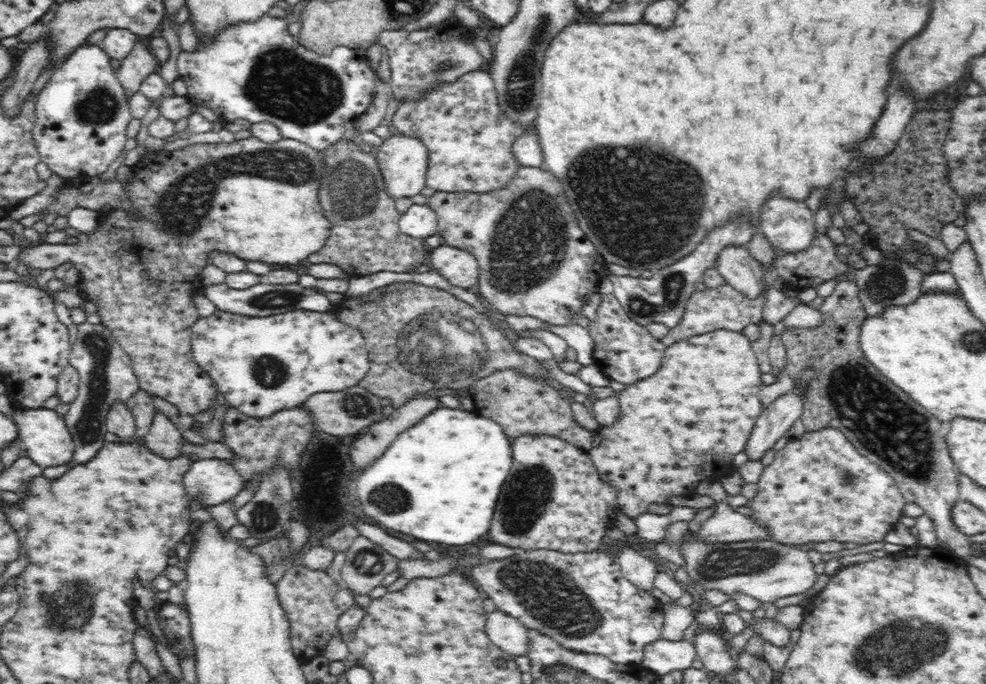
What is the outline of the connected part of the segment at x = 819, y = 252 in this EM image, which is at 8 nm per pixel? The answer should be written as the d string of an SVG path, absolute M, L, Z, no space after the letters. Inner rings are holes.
M818 232L814 234L808 250L788 252L774 258L775 275L785 280L789 288L800 288L802 280L808 280L810 288L816 288L840 274L849 273L850 270L851 267L836 255L835 244L828 235ZM792 278L796 278L796 284L792 282Z

